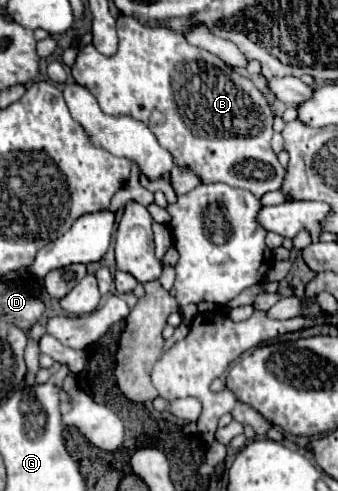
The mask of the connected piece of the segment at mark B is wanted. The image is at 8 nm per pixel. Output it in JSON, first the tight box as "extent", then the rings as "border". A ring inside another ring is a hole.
{"extent":[72,18,286,198],"border":[[[118,18],[116,26],[120,44],[114,56],[96,52],[92,44],[80,46],[80,40],[72,42],[72,46],[78,48],[72,78],[96,96],[104,114],[128,114],[146,122],[158,136],[158,142],[172,152],[174,162],[194,170],[202,182],[224,182],[228,186],[250,190],[258,198],[282,188],[286,168],[282,168],[270,146],[274,114],[266,96],[254,86],[254,82],[240,76],[216,54],[188,44],[182,32],[174,32],[168,26],[144,26],[136,18]]]}

